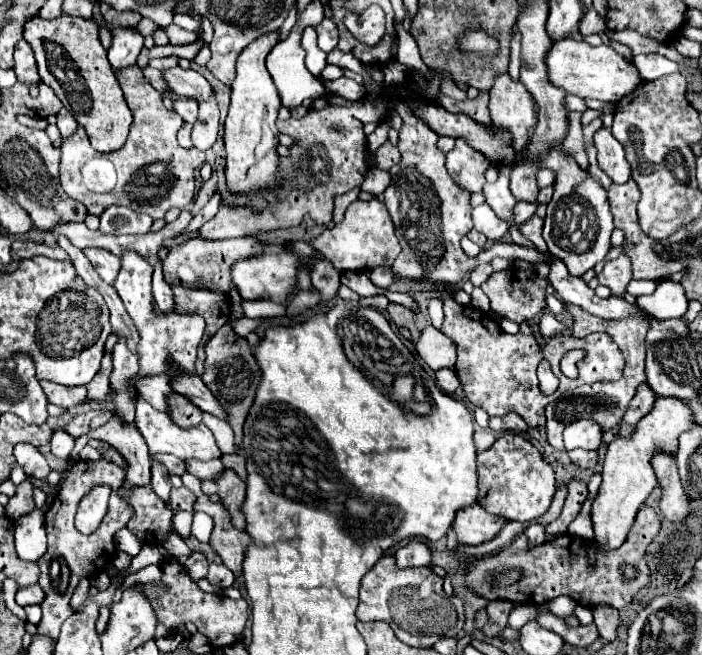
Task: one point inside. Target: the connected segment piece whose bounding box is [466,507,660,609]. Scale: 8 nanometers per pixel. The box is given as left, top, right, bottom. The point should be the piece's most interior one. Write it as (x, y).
(558, 567)

